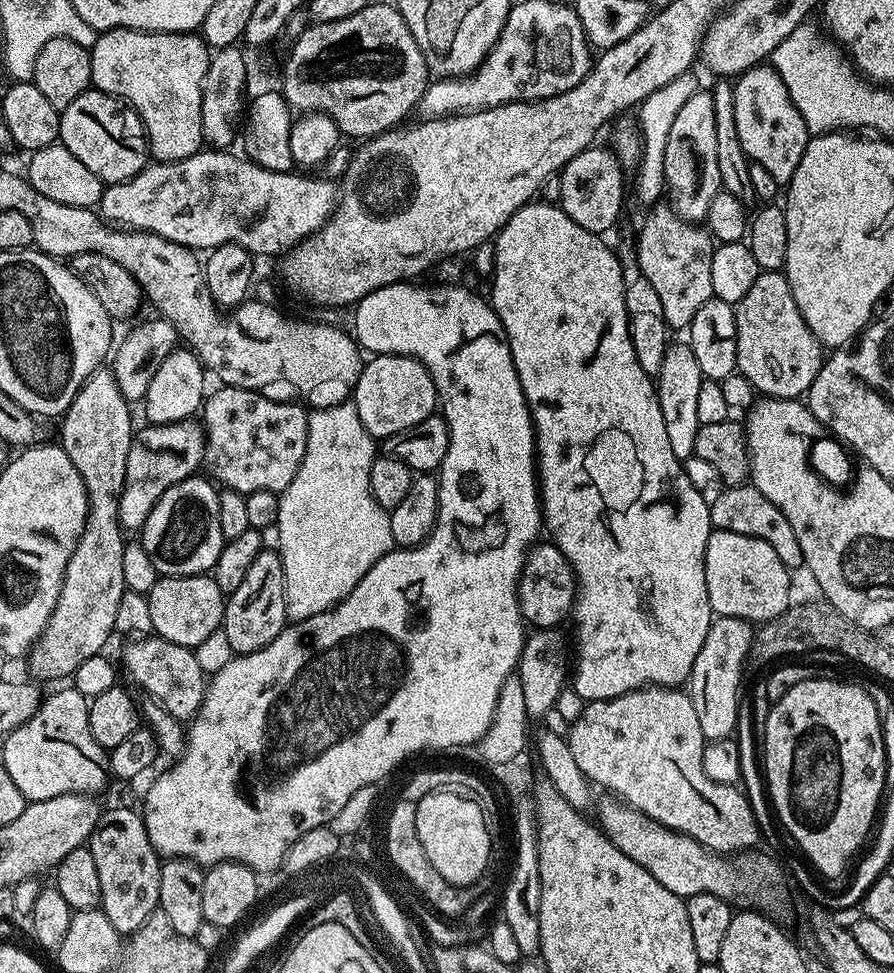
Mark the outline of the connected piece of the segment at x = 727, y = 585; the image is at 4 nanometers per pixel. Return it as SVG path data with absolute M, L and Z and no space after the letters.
M713 530L706 542L704 555L706 570L706 594L710 598L710 606L716 616L742 618L753 626L765 624L767 620L778 618L790 606L792 596L793 573L778 558L774 546L762 542L762 538L750 538L750 534L734 534L730 530Z

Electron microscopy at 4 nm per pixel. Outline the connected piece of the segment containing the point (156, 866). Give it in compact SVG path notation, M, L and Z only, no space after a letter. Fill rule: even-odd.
M112 808L103 813L86 847L94 854L98 882L102 885L100 908L110 918L110 926L127 938L157 911L158 878L162 857L146 834L143 815L132 808Z

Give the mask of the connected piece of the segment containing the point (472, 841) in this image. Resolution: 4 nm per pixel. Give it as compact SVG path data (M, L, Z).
M445 792L426 794L426 798L415 801L415 805L418 842L422 842L430 866L434 866L446 882L461 886L477 883L488 868L494 840L493 833L486 830L484 809L474 802L466 802L466 798L458 798L458 794Z

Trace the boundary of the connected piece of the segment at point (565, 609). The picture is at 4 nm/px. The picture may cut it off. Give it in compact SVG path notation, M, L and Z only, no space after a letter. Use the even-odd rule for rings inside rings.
M537 542L528 550L524 569L516 587L520 609L525 621L533 629L556 628L564 619L569 619L576 602L576 575L568 559L554 542Z

